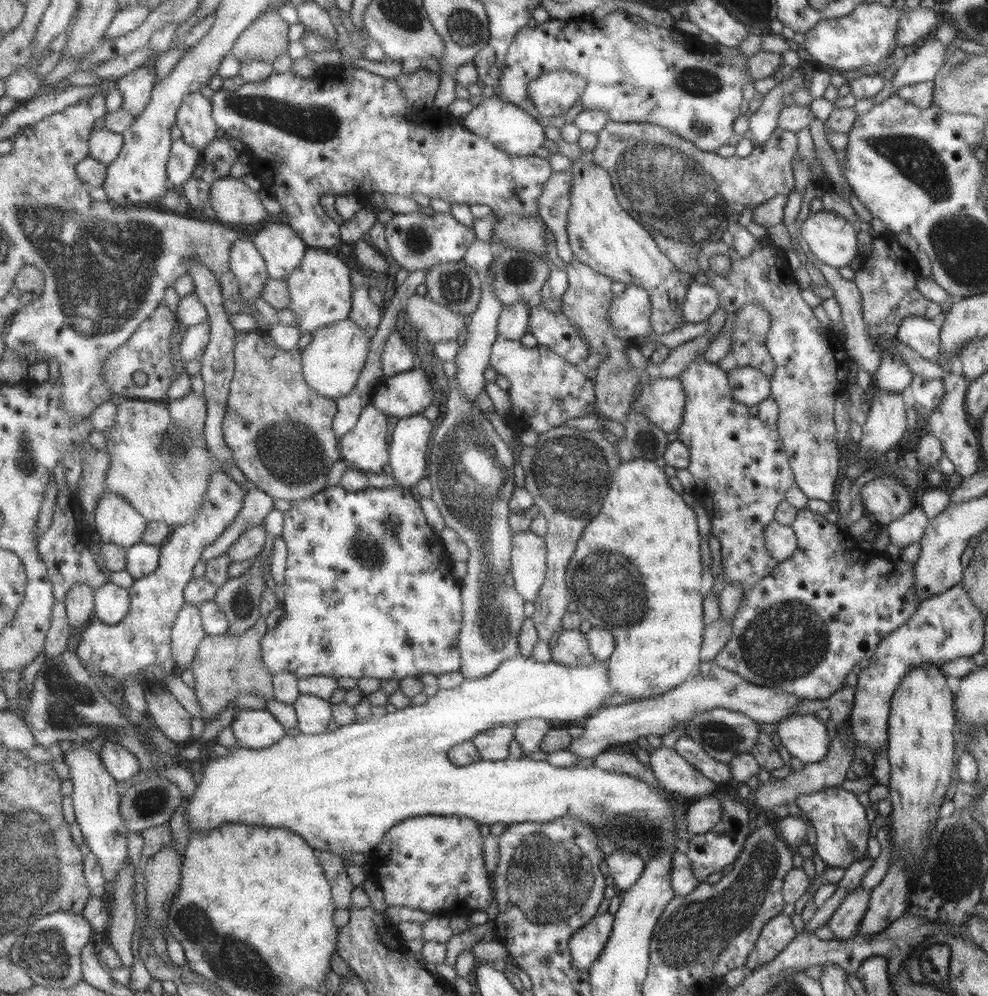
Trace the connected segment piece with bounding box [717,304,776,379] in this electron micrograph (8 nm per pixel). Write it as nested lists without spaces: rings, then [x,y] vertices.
[[[746,304],[738,312],[733,330],[731,353],[724,355],[717,365],[727,373],[743,366],[761,370],[769,379],[774,376],[776,365],[766,348],[772,318],[757,304]]]

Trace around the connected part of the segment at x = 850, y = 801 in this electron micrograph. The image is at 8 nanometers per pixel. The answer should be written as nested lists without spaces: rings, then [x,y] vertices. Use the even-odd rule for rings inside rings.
[[[841,785],[831,786],[810,794],[797,795],[795,803],[815,828],[816,852],[828,867],[846,869],[866,856],[870,836],[869,812],[853,792],[844,790]],[[849,844],[853,847],[850,848]]]

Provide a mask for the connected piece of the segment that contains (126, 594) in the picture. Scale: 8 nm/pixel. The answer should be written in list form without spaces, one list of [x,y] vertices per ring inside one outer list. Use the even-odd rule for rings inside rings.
[[[109,581],[96,591],[97,607],[95,617],[106,624],[120,624],[131,613],[133,595],[129,588],[123,588]]]

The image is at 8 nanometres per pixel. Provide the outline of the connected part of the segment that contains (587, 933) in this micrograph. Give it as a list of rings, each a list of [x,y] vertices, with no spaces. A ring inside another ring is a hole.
[[[608,911],[598,914],[574,936],[570,946],[574,954],[574,966],[589,970],[601,957],[613,935],[614,920],[615,916]]]

